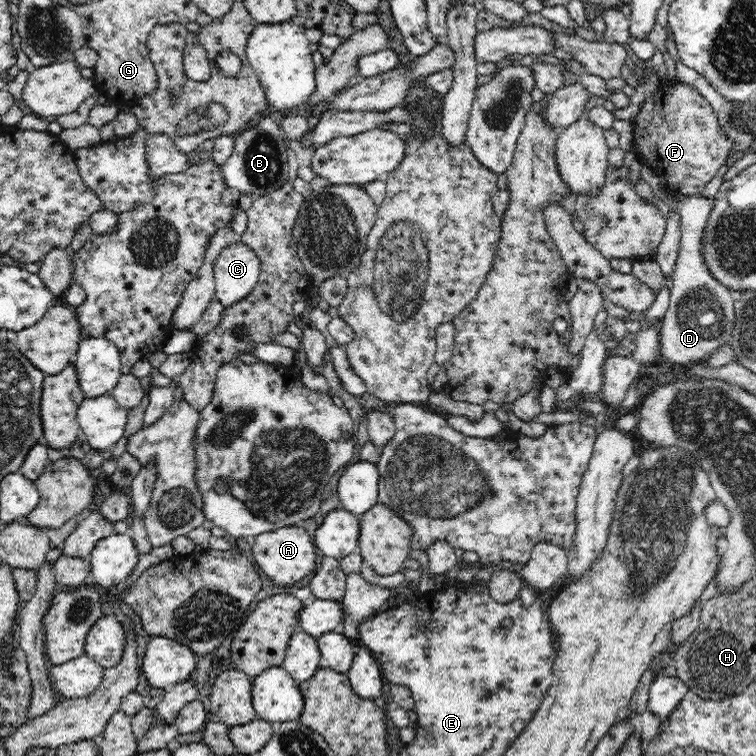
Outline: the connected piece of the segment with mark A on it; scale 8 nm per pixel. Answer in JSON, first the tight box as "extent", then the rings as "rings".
{"extent":[245,524,317,587],"rings":[[[301,524],[284,526],[274,532],[260,534],[248,541],[245,544],[245,549],[253,554],[258,566],[281,586],[290,587],[296,582],[300,582],[316,568],[317,546],[315,542],[312,542],[308,530],[305,530]]]}

